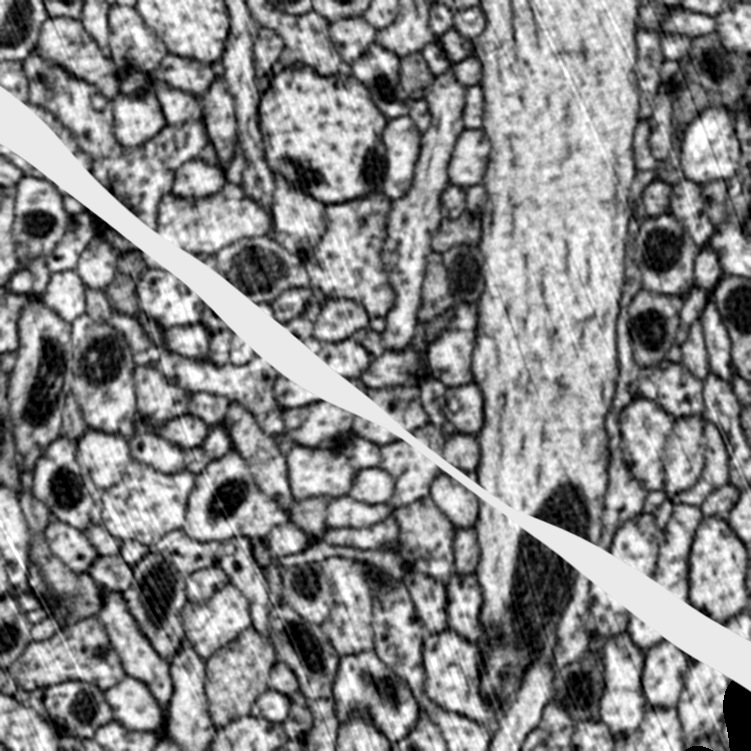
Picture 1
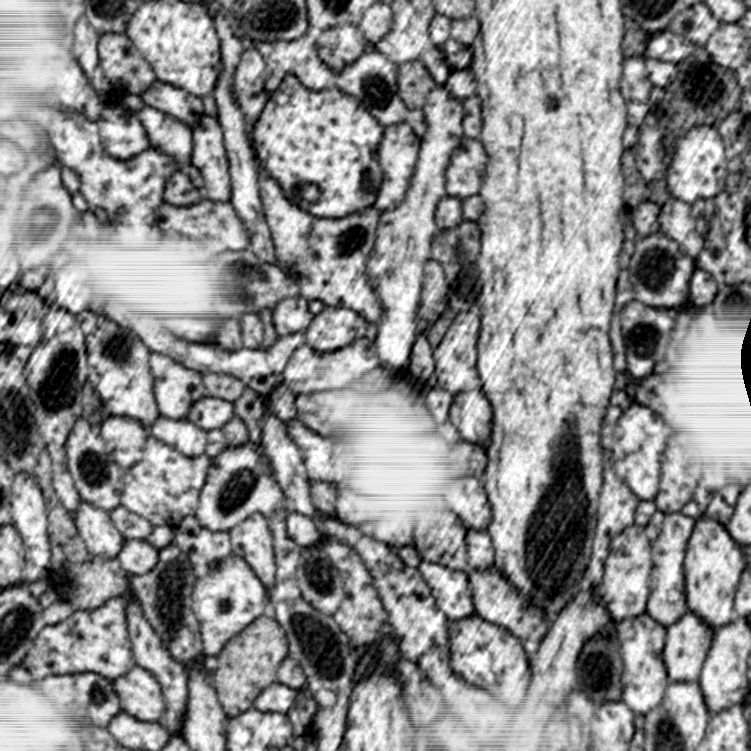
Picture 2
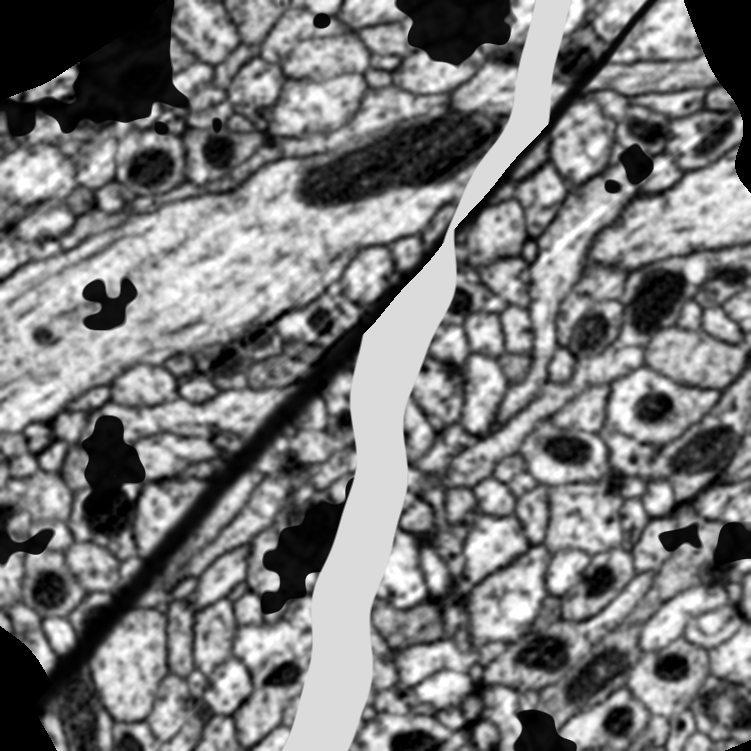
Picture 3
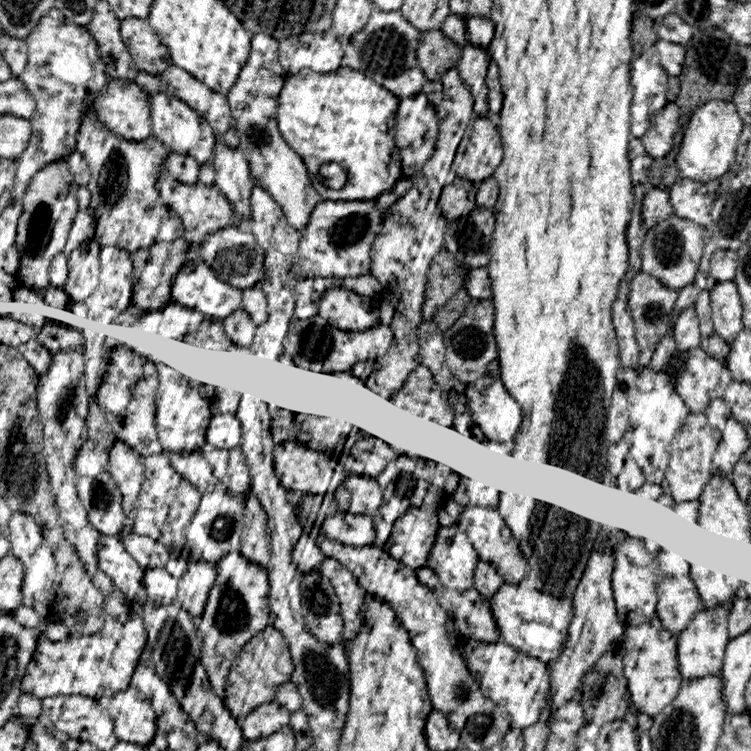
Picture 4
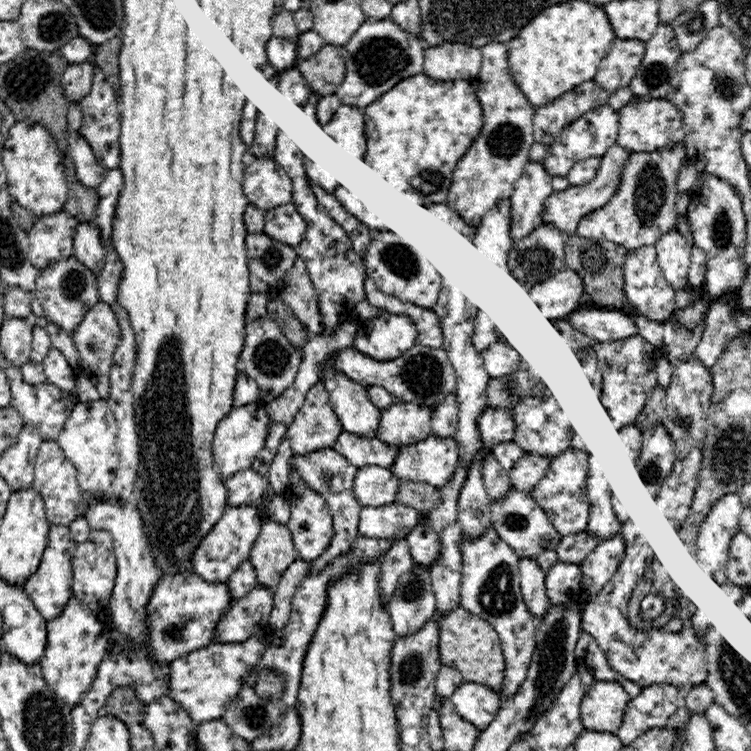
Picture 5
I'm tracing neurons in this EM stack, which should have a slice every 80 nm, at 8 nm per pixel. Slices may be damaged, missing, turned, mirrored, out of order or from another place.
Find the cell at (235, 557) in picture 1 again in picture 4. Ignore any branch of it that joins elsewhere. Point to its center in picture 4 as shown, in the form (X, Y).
(255, 546)

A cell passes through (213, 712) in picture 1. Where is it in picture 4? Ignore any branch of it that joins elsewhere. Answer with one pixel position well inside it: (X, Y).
(259, 670)

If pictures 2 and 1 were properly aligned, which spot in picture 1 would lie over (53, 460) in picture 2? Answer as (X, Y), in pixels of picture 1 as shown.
(34, 485)

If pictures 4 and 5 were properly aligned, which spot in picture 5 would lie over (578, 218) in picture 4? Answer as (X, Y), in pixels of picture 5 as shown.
(167, 247)

